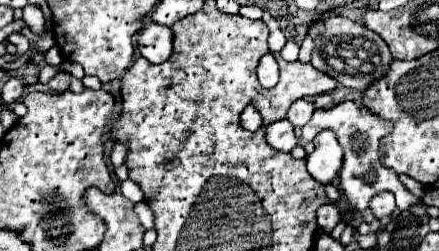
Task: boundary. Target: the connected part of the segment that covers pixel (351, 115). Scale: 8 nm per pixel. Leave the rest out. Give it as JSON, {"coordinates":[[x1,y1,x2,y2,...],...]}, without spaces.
{"coordinates":[[346,100,342,104,336,104,330,108,317,108,312,115,312,120,302,128,302,140,311,142,320,130,334,130,339,143,344,150,344,160,342,172,340,172,340,190,344,200,358,212,362,214,368,204,370,198,382,190,390,190,396,194,396,202,402,210,412,208,414,204,418,204,418,196,410,194,402,182,398,180,398,176,390,170,384,168,380,164,380,156,378,156,378,144,384,136,388,136,392,132,392,122,390,120,380,120,378,116,374,116,370,110]]}

